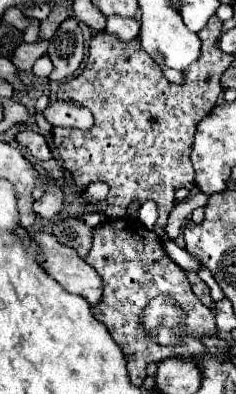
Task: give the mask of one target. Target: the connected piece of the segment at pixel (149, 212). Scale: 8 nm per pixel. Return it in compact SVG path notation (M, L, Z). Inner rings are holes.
M147 201L139 207L139 221L147 227L147 229L153 229L155 221L157 221L157 205L153 201Z

